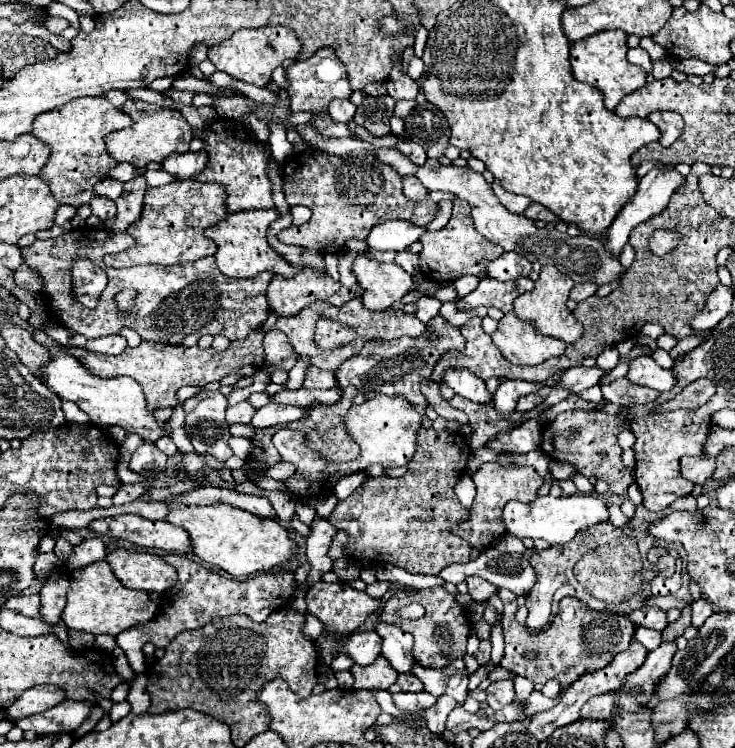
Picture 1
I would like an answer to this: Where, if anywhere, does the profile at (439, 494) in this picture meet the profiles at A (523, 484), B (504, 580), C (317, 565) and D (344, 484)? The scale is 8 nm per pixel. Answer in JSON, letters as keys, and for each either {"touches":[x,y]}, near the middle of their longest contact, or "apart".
{"A":{"touches":[459,535]},"B":{"touches":[452,563]},"C":{"touches":[332,524]},"D":{"touches":[354,490]}}

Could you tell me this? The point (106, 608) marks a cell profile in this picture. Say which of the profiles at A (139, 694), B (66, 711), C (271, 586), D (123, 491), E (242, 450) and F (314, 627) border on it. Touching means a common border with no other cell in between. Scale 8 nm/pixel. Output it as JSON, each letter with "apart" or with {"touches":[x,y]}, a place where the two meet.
{"A":"apart","B":"apart","C":{"touches":[140,623]},"D":"apart","E":"apart","F":"apart"}

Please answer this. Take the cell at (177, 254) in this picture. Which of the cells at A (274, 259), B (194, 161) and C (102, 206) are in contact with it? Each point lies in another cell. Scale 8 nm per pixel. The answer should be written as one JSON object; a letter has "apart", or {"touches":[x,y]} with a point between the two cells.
{"A":{"touches":[209,237]},"B":{"touches":[183,179]},"C":"apart"}

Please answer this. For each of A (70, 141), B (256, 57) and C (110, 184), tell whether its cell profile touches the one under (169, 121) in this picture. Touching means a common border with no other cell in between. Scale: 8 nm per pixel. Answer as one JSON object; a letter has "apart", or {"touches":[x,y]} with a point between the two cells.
{"A":{"touches":[117,130]},"B":"apart","C":"apart"}

